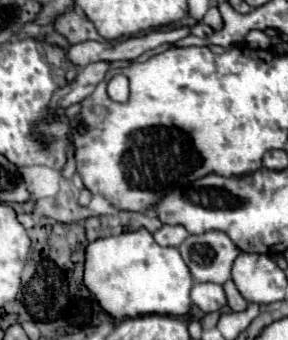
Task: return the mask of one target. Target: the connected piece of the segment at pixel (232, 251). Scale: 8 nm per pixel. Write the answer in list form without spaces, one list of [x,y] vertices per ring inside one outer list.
[[[206,231],[202,235],[188,235],[178,249],[180,249],[182,259],[190,267],[194,281],[198,283],[220,283],[222,285],[224,281],[228,281],[232,263],[240,255],[240,249],[222,231]]]

